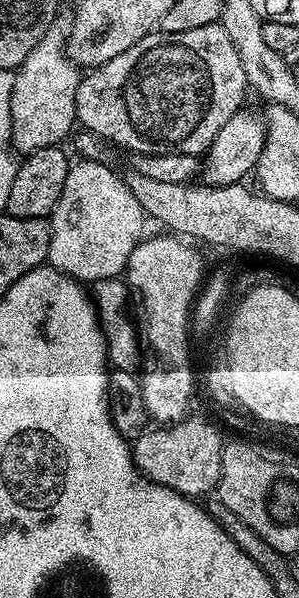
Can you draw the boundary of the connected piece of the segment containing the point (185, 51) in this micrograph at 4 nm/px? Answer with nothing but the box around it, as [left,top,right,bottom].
[75,23,247,157]

